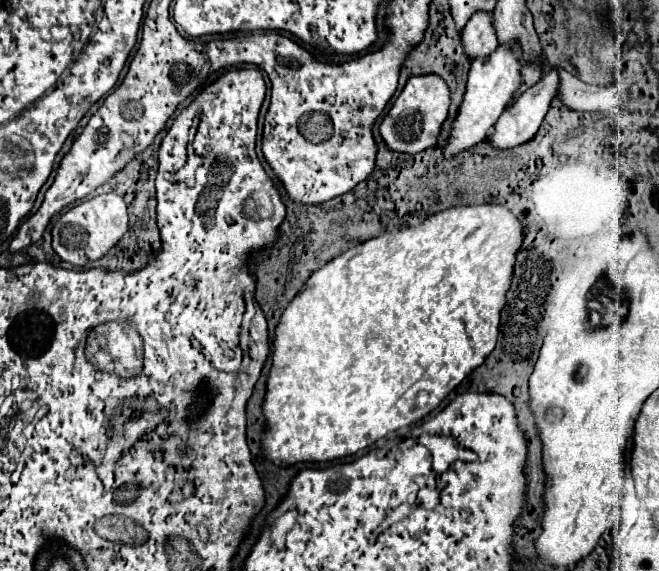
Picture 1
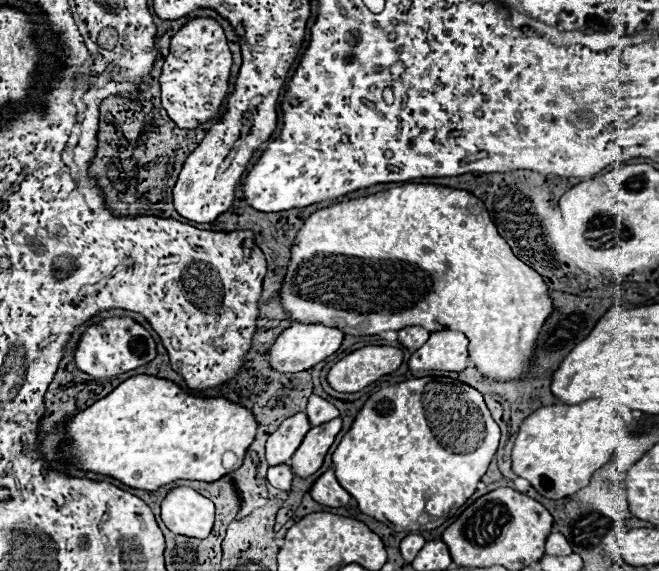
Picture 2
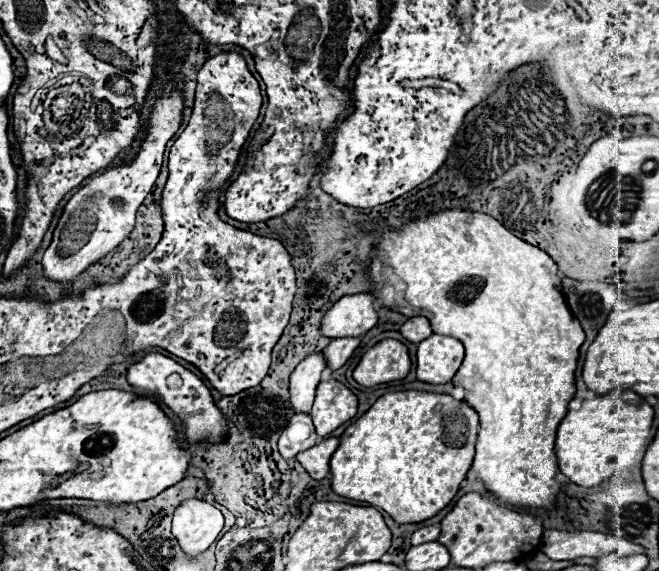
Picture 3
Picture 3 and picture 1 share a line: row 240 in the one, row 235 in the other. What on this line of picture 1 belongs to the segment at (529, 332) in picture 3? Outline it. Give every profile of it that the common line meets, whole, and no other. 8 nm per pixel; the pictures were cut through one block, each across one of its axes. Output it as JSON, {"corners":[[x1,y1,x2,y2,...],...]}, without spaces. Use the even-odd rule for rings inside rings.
{"corners":[[476,204,476,206,456,206,434,216,428,216,418,226,398,228,394,232,384,232,378,238,370,238,336,256,322,268,318,268,306,282,304,288,294,296,292,304,284,310,280,324,272,338,272,368,266,380,266,396,262,404,264,432,260,436,262,456,274,466,294,466,298,462,330,462,344,456,352,456,386,434,406,428,424,416,428,416,440,402,472,372,480,366,486,356,494,350,498,340,500,312,506,306,506,292,512,284,512,272,516,266,516,254,524,242,522,222,504,206,496,204]]}

